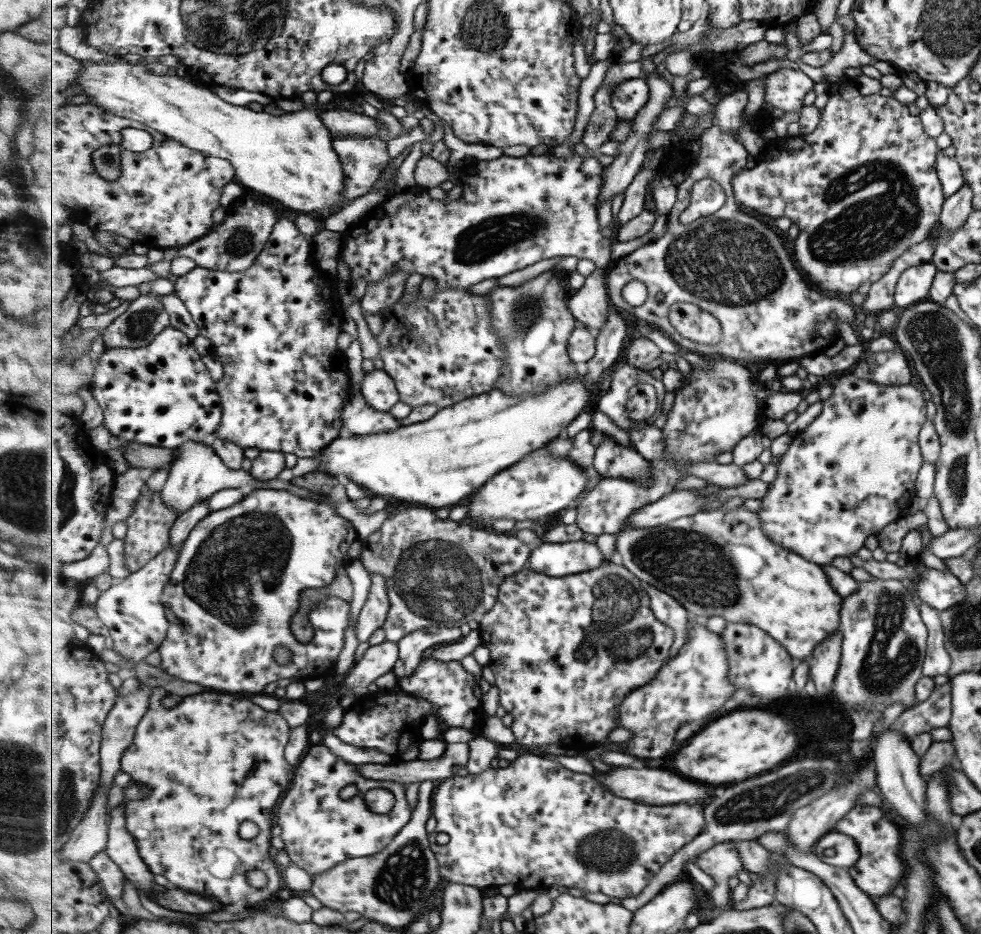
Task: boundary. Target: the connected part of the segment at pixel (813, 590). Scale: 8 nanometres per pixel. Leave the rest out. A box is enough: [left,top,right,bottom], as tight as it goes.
[616,506,844,662]

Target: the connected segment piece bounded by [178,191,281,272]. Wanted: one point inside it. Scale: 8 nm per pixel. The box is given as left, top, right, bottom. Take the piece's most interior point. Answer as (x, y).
(234, 246)

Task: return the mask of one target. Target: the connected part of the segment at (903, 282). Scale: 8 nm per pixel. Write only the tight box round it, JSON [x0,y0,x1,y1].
[895,262,938,309]

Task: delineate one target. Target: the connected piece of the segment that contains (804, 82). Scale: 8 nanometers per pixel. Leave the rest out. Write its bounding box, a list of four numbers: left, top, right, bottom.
[767,67,814,112]

